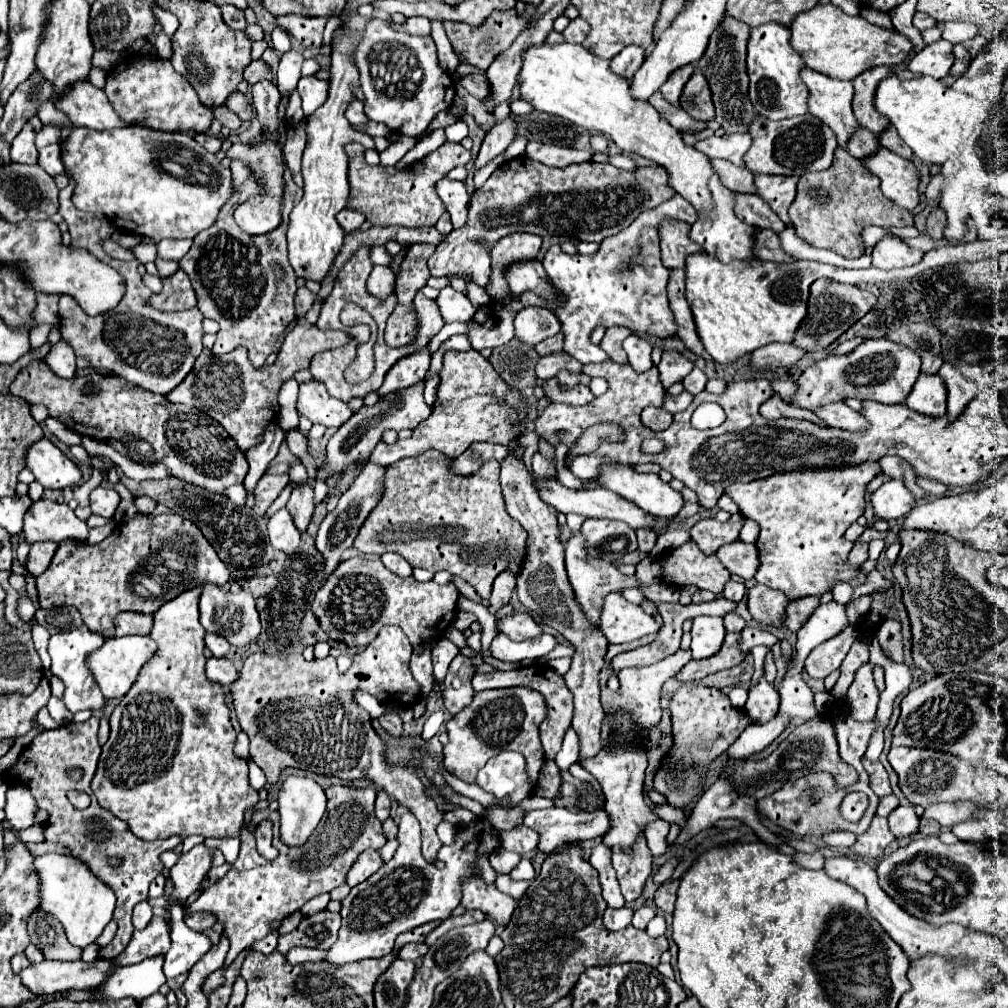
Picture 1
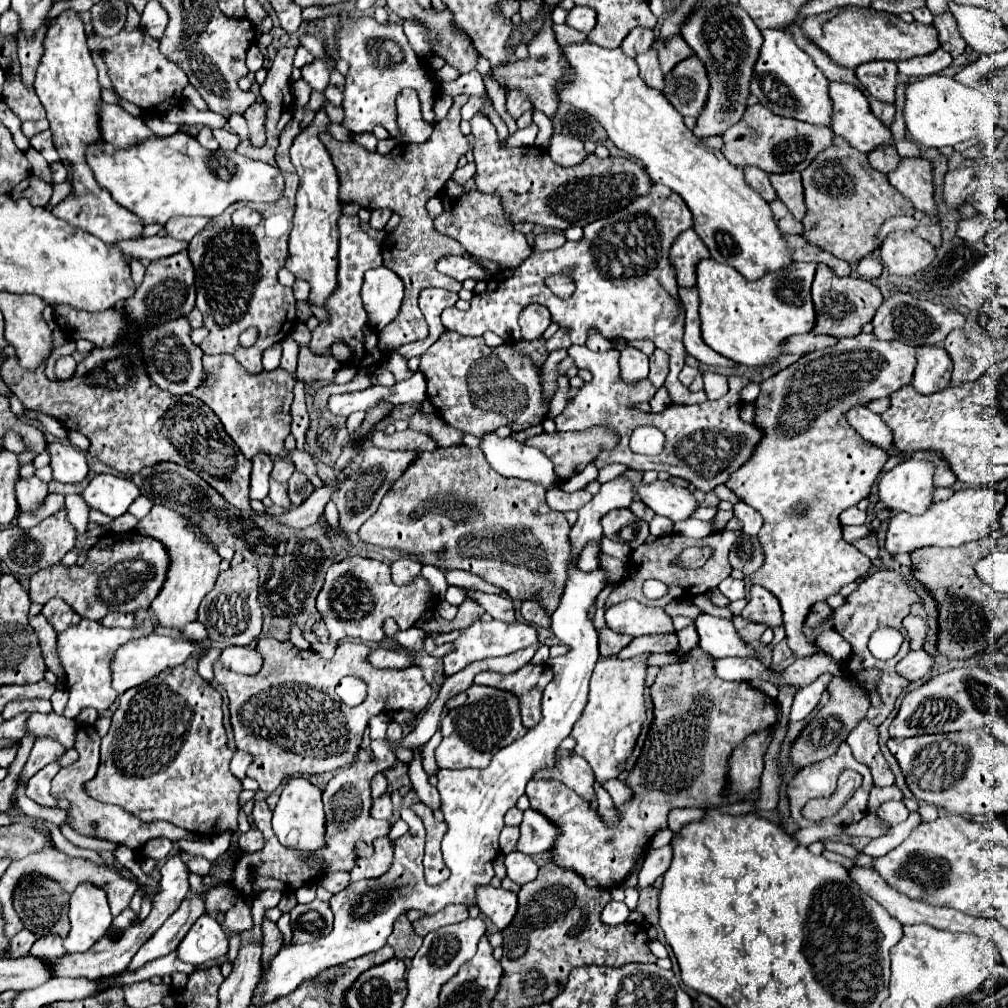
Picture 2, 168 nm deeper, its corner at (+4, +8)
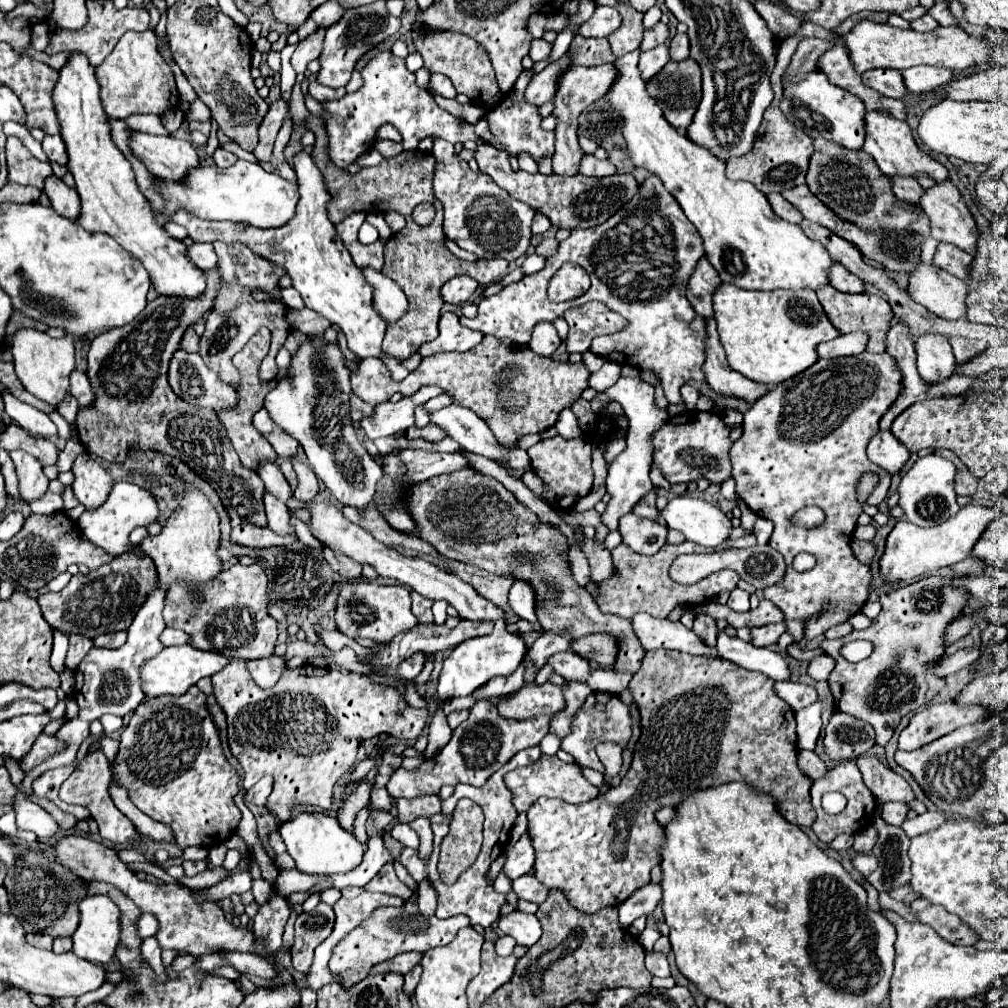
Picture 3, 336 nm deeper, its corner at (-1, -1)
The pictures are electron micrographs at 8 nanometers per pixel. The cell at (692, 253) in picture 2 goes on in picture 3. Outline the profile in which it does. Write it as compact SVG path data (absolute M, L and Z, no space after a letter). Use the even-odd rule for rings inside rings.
M700 259L700 263L686 287L686 297L700 317L704 317L704 319L712 317L712 295L720 287L720 283L722 281L720 281L718 273L714 271L714 267L706 259Z

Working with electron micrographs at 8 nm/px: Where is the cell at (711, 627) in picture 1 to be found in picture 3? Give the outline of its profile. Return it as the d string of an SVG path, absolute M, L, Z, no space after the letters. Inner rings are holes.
M720 631L716 649L722 659L736 663L738 667L770 675L774 681L790 681L788 661L770 647L756 647L738 637L728 637L724 631Z

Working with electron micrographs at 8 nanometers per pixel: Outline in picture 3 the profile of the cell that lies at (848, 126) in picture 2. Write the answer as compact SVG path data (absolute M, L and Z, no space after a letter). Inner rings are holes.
M866 113L866 143L864 143L862 151L870 153L874 157L874 161L878 163L880 171L886 173L888 177L914 177L916 179L918 175L926 175L936 183L948 181L946 167L940 165L938 161L934 161L928 153L924 153L916 145L908 123L892 119L884 113Z

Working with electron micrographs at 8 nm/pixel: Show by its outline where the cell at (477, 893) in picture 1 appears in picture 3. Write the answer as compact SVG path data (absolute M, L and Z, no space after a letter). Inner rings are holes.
M512 911L510 915L500 917L498 927L504 935L514 937L518 945L526 945L526 947L532 947L542 937L542 927L536 915L528 915L522 911Z

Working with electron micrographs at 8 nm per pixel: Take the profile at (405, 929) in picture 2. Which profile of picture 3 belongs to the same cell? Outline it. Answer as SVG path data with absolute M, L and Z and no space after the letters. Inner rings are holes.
M418 965L418 967L414 967L410 973L406 973L406 975L404 975L404 991L406 991L406 995L408 995L408 997L414 993L416 985L418 985L418 979L420 979L420 965Z

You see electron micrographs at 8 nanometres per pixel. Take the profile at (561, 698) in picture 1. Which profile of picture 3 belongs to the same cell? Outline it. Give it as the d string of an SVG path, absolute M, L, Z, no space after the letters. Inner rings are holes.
M544 683L544 685L524 685L512 699L504 699L498 705L498 711L506 719L530 719L538 715L548 715L554 711L562 711L562 689Z

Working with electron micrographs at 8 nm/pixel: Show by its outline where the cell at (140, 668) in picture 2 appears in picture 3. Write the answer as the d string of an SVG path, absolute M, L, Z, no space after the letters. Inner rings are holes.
M190 645L164 647L154 659L150 659L142 665L142 689L148 697L184 695L202 677L212 677L214 673L222 671L222 667L226 667L226 663L228 663L228 659L216 651L200 651Z

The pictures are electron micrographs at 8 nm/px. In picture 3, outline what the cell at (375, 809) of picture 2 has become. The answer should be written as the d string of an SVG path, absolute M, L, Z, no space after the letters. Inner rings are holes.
M372 787L372 793L370 793L370 801L372 805L368 809L384 809L388 811L390 805L392 805L392 797L388 795L388 791L384 787Z

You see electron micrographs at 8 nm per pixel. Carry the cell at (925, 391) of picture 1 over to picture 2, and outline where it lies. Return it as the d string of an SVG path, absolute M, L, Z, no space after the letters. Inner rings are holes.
M943 346L917 348L917 368L911 386L919 394L935 394L949 386L953 362Z

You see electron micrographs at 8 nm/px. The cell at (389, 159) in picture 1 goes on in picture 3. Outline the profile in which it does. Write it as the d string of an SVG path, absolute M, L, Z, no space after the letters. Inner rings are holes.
M370 149L358 157L358 164L362 168L376 166L376 163L380 163L380 161L382 161L382 155L378 151L374 151L374 149Z

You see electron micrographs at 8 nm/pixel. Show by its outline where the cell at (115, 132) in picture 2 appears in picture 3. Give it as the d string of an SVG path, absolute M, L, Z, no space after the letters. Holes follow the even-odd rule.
M134 131L130 135L132 153L160 179L170 179L170 183L182 183L190 167L200 165L200 157L192 143L180 141L172 135L158 137Z

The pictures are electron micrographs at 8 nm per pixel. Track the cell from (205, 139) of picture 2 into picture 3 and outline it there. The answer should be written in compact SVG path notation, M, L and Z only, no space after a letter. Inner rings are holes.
M216 149L216 153L214 153L214 163L218 165L218 167L230 167L230 165L234 165L238 161L238 157L234 155L234 153L230 153L230 151L224 151L224 149Z

